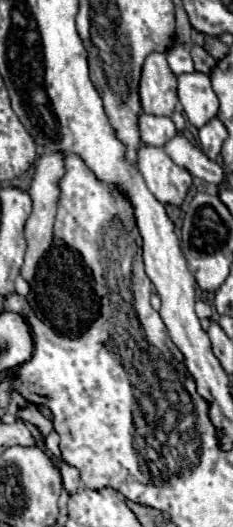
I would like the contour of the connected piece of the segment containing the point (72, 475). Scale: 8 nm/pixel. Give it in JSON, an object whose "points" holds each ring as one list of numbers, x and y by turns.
{"points":[[65,462,60,467,60,473,63,481,63,486,71,495,76,493,80,482,80,473,72,466,68,466]]}

